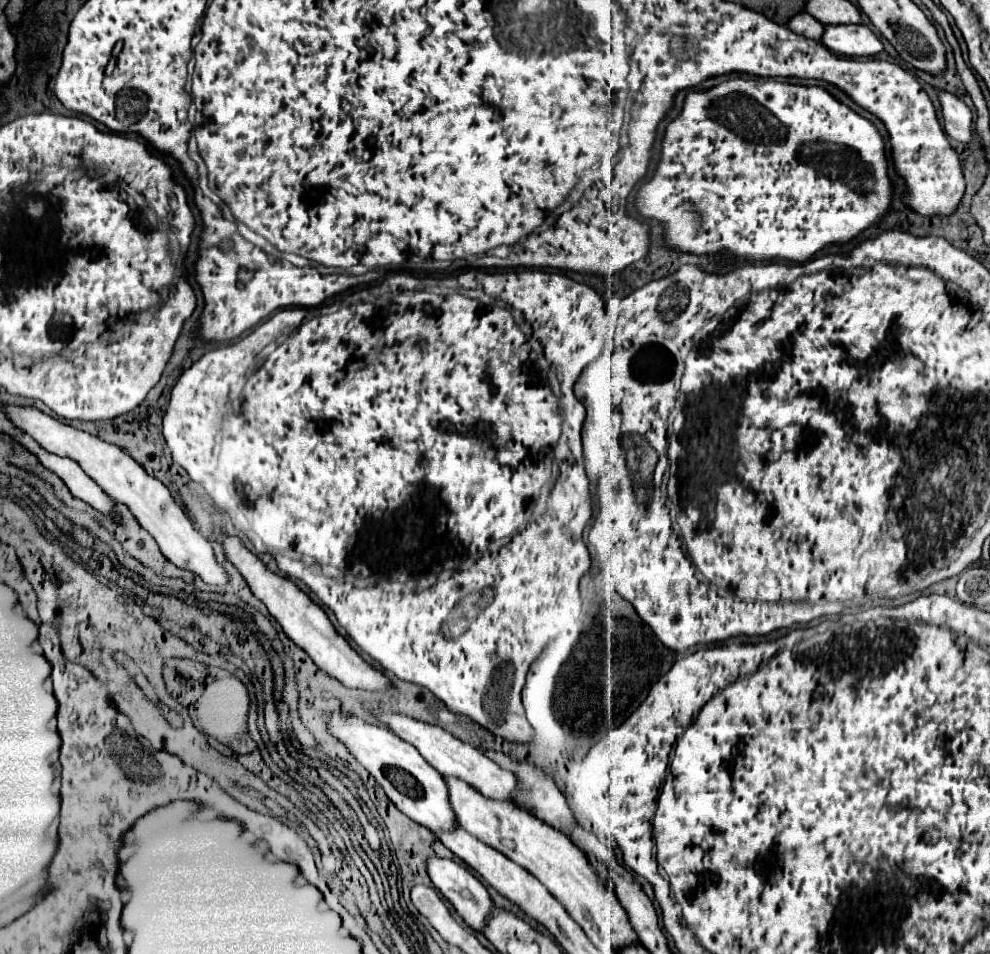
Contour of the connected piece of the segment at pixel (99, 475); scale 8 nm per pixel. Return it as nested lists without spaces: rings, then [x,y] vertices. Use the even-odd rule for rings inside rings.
[[[4,405],[2,411],[26,433],[30,433],[44,449],[56,455],[72,457],[74,461],[84,467],[84,471],[104,487],[108,495],[112,495],[116,501],[130,507],[132,515],[140,521],[140,525],[156,539],[160,545],[160,551],[168,561],[172,561],[176,567],[192,571],[196,577],[200,577],[210,587],[224,587],[230,583],[230,575],[226,569],[216,561],[214,551],[210,543],[192,527],[190,519],[184,515],[184,511],[174,503],[170,491],[154,477],[150,477],[130,455],[126,455],[116,445],[110,445],[98,437],[92,437],[84,431],[78,431],[70,425],[60,423],[58,419],[34,409],[34,407],[10,407]]]

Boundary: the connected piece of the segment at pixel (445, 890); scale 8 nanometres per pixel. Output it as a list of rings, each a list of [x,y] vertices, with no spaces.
[[[426,857],[424,861],[426,865],[426,873],[430,877],[430,881],[434,883],[434,887],[456,907],[458,915],[476,931],[482,931],[484,921],[492,909],[492,899],[486,891],[486,887],[460,863],[452,861],[452,859],[442,859],[442,857]]]

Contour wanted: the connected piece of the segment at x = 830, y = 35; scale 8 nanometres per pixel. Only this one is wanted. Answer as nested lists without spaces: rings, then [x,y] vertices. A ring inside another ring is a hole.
[[[824,25],[820,43],[848,57],[876,55],[882,51],[880,39],[866,25]]]

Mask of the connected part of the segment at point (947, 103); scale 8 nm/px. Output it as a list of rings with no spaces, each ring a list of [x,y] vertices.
[[[936,89],[940,105],[942,105],[942,117],[944,117],[944,131],[954,141],[970,141],[970,123],[972,113],[970,109],[952,93],[944,89]]]

